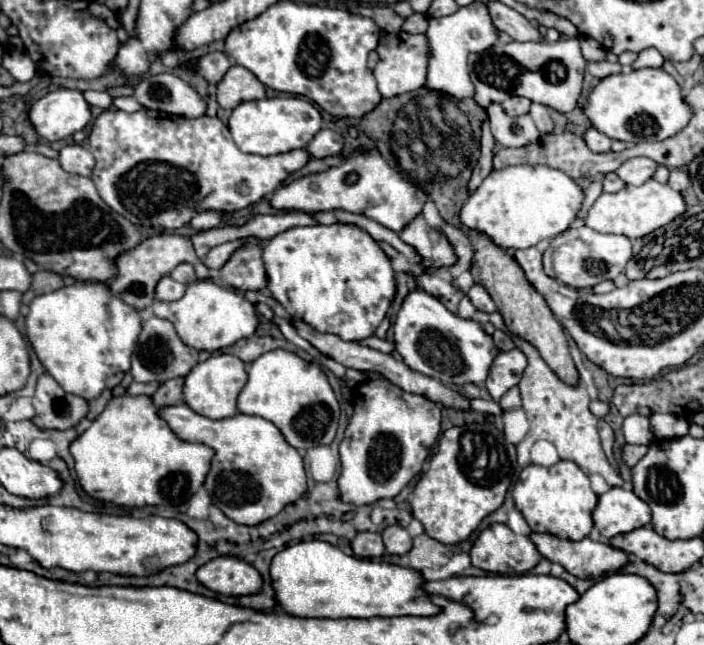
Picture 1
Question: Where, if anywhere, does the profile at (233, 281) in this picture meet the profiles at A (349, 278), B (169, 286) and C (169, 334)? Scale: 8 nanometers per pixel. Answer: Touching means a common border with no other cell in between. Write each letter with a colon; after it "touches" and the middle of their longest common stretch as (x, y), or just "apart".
A: touches (264, 268)
B: apart
C: apart

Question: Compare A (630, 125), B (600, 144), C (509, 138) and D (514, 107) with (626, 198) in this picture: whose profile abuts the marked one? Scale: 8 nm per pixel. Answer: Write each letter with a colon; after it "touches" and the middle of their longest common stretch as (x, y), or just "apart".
A: apart
B: apart
C: apart
D: apart

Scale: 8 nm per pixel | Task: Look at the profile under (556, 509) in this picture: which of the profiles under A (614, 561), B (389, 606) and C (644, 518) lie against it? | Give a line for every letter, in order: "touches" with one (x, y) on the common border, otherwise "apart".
A: touches (558, 536)
B: apart
C: touches (592, 512)

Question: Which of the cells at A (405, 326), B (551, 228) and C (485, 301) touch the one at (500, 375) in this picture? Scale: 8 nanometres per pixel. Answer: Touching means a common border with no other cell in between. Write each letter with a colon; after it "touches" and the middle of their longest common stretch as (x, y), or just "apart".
A: touches (489, 366)
B: apart
C: apart

